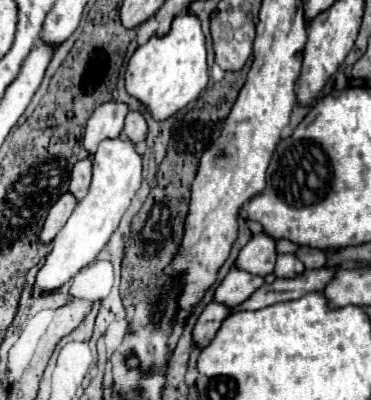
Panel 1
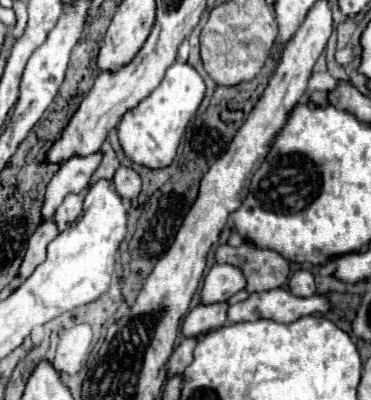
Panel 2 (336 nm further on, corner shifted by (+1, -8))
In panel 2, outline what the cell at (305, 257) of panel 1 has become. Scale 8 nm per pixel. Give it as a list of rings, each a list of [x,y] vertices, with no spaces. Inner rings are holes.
[[[222,244],[216,248],[216,264],[232,264],[242,270],[248,292],[262,292],[280,288],[290,276],[290,264],[278,252],[260,250],[254,244],[242,244],[238,248]]]

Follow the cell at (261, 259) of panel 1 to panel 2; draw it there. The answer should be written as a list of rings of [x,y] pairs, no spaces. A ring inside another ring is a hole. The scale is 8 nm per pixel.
[[[214,264],[204,278],[200,302],[202,304],[226,302],[232,294],[236,294],[242,288],[244,288],[244,276],[236,266]]]

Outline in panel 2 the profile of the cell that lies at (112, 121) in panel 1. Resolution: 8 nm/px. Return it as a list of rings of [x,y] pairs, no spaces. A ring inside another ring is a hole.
[[[92,154],[86,158],[78,158],[74,156],[72,160],[68,160],[66,164],[60,166],[60,170],[54,174],[54,178],[50,180],[46,194],[44,194],[44,204],[42,204],[42,222],[54,218],[56,208],[62,204],[62,200],[68,194],[80,194],[86,192],[88,188],[88,180],[92,176],[92,172],[98,168],[102,160],[102,154]]]

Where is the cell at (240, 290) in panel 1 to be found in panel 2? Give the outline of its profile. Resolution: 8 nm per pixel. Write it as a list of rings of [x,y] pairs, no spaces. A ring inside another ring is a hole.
[[[210,304],[210,306],[196,306],[182,322],[182,334],[188,338],[198,338],[204,332],[212,332],[226,324],[226,310],[228,304]]]

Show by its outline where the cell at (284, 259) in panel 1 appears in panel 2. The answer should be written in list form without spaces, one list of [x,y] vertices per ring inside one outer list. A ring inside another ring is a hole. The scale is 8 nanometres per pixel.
[[[298,270],[292,274],[290,282],[290,292],[296,294],[296,296],[302,296],[302,298],[308,298],[308,296],[314,296],[316,294],[316,286],[314,286],[314,276],[308,272],[308,270]]]

